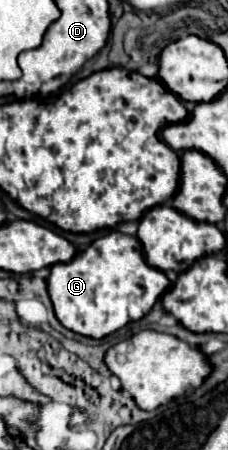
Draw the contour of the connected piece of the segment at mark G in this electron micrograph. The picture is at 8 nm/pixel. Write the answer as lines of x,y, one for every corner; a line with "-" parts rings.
111,232
95,240
67,264
53,264
47,284
59,322
89,338
103,338
145,318
171,288
171,280
163,272
147,266
143,244
123,232

